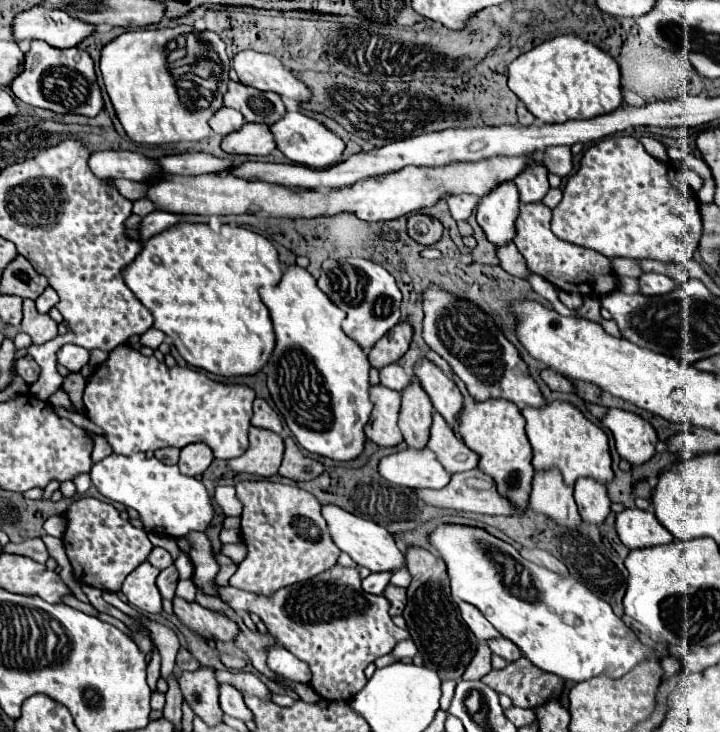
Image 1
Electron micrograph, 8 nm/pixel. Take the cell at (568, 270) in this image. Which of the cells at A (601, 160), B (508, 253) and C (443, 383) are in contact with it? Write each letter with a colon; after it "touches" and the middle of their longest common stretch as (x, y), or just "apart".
A: touches (579, 244)
B: touches (522, 256)
C: apart

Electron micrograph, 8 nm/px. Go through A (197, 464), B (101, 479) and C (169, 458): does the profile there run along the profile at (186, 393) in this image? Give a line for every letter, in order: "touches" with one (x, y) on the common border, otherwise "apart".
A: touches (205, 444)
B: touches (130, 454)
C: touches (168, 446)

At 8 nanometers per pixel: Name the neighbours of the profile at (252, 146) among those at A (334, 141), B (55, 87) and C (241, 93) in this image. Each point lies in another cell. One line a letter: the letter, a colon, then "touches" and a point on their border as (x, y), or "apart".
A: touches (273, 137)
B: apart
C: touches (258, 122)

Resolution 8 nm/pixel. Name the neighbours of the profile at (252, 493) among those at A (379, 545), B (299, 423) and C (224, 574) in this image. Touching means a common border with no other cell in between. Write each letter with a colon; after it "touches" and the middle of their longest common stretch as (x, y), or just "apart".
A: touches (328, 530)
B: apart
C: touches (231, 575)

